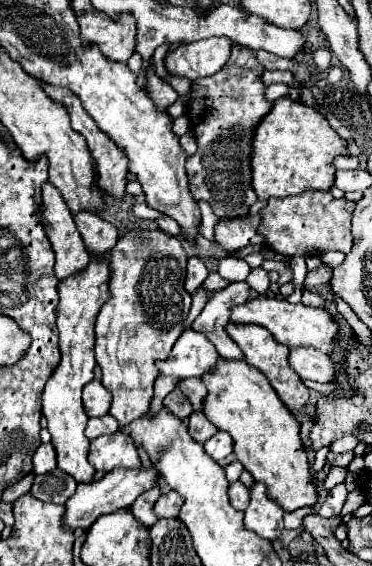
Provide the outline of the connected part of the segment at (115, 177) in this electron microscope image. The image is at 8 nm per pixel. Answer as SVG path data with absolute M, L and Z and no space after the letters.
M41 84L41 86L43 86L43 90L45 90L53 100L61 102L61 104L67 108L67 112L69 112L69 116L71 116L71 126L73 126L73 130L77 130L77 132L81 132L81 134L85 136L87 146L89 146L89 152L91 152L91 158L93 158L95 168L97 168L97 174L99 174L99 180L97 180L99 188L101 188L105 194L109 194L113 200L123 200L123 198L127 196L125 184L127 184L127 180L129 180L129 178L127 178L129 170L127 170L125 152L97 126L97 122L87 114L87 110L83 108L81 100L79 100L71 90L65 90L65 88L61 88L61 86L49 86L49 84Z

